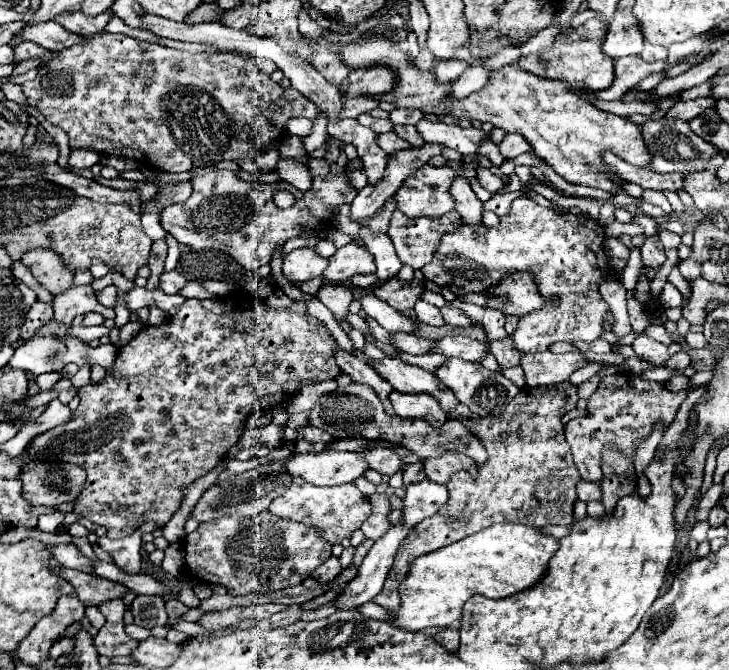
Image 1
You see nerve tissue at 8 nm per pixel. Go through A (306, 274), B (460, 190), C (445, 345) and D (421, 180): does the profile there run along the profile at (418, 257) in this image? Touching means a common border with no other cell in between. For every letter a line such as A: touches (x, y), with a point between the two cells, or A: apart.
A: apart
B: touches (458, 213)
C: apart
D: touches (422, 216)

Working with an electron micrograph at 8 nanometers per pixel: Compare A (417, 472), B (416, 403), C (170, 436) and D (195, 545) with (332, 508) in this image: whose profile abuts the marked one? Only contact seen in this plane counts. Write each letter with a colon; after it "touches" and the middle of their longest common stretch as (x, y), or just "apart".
A: apart
B: apart
C: apart
D: touches (303, 523)

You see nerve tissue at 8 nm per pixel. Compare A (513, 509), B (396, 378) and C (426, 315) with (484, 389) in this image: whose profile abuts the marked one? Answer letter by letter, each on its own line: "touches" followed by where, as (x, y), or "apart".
A: touches (509, 402)
B: touches (446, 386)
C: apart

